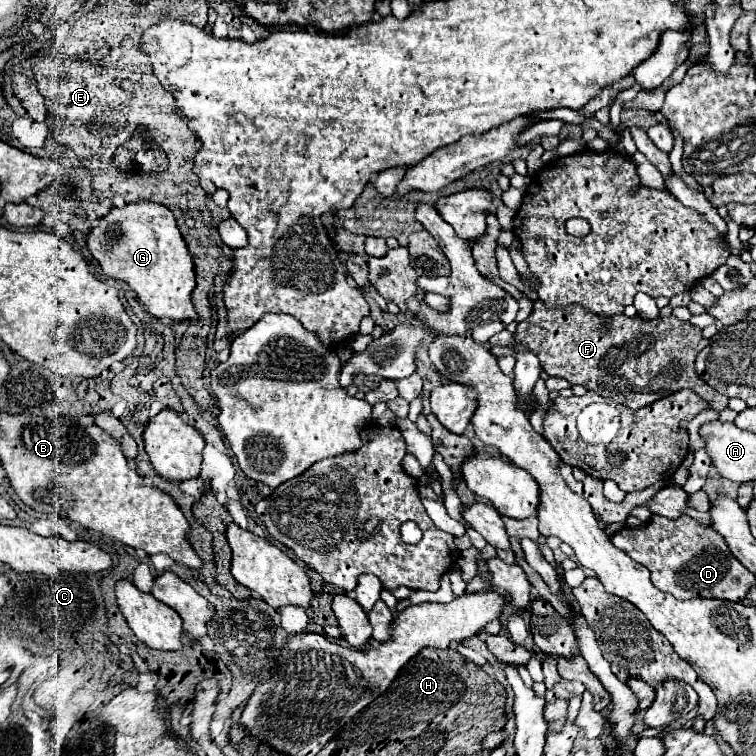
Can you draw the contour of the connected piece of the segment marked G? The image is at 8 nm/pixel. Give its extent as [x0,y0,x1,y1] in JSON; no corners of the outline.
[88,200,196,320]

